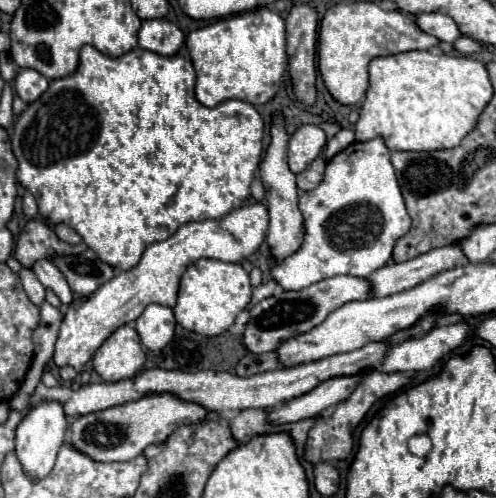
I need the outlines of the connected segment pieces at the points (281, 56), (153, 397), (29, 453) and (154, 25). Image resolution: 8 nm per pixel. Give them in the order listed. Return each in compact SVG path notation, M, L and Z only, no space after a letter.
M256 8L222 18L188 34L186 46L196 68L196 100L208 108L236 98L252 106L268 104L278 92L286 70L286 28L280 14Z
M150 394L136 402L76 418L72 422L70 444L88 458L94 458L96 462L124 462L140 456L146 446L164 442L178 426L200 422L204 414L206 410L202 406L182 402L174 394Z
M44 402L44 404L34 406L24 416L24 420L18 424L18 428L16 428L16 458L22 464L22 470L30 480L36 482L50 474L50 470L54 468L54 462L56 462L56 454L58 454L60 446L64 444L66 426L68 426L66 414L58 402Z
M166 18L144 20L138 32L138 46L162 56L172 56L184 44L182 30Z

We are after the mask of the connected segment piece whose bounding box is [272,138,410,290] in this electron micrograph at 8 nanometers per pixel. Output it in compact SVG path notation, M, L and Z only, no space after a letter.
M374 138L368 142L354 142L340 154L336 154L324 172L324 180L314 188L300 196L300 212L304 216L304 242L302 248L286 258L282 264L272 266L272 278L284 290L302 290L314 282L348 274L368 278L374 270L382 268L392 256L394 242L404 236L410 228L410 216L404 206L404 198L400 186L396 182L394 168L390 164L390 150L382 142L382 138Z

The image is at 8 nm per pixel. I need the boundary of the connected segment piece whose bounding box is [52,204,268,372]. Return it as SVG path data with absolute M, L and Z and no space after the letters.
M250 204L232 210L222 220L202 220L188 222L178 228L164 242L150 244L140 262L120 272L116 278L100 286L88 298L80 298L68 306L68 312L62 320L56 348L54 348L54 364L58 368L72 366L76 372L82 372L90 362L100 344L120 326L134 322L148 304L174 306L178 294L178 282L184 270L200 258L216 258L222 262L242 262L250 254L258 250L262 240L266 238L268 228L268 212L262 204Z

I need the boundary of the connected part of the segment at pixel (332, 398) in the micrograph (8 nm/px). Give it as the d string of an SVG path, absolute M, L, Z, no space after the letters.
M368 372L352 374L352 376L338 376L338 378L328 378L326 382L320 382L314 390L288 400L286 404L272 408L268 412L268 418L272 422L284 424L284 422L298 422L308 416L320 416L324 410L334 408L338 402L346 400L358 386L358 382L366 376Z

